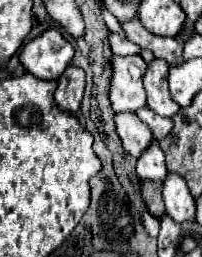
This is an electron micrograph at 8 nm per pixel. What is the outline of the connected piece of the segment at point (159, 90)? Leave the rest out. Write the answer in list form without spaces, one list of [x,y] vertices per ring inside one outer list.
[[[153,60],[145,72],[143,82],[147,90],[147,106],[159,116],[173,118],[175,112],[179,112],[181,108],[169,94],[167,76],[169,76],[167,64],[163,60]]]

